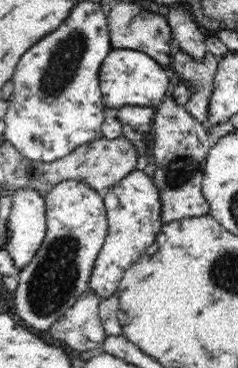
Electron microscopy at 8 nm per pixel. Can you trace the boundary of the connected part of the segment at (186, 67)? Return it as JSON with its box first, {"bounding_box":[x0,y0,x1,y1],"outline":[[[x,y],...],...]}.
{"bounding_box":[168,42,219,124],"outline":[[[174,42],[173,52],[168,57],[168,72],[176,82],[186,82],[192,89],[192,94],[184,103],[184,108],[202,124],[209,119],[209,101],[213,89],[215,72],[218,68],[219,57],[205,53],[201,61],[195,61],[191,54],[179,49]]]}

